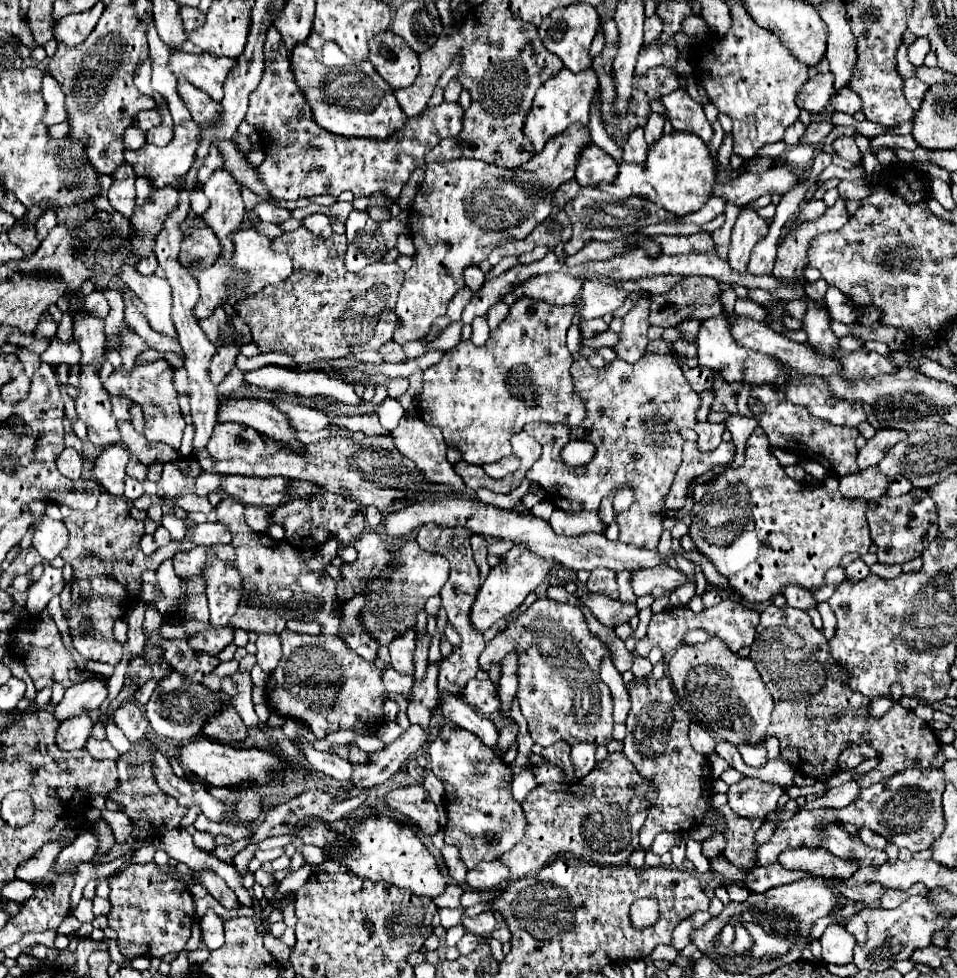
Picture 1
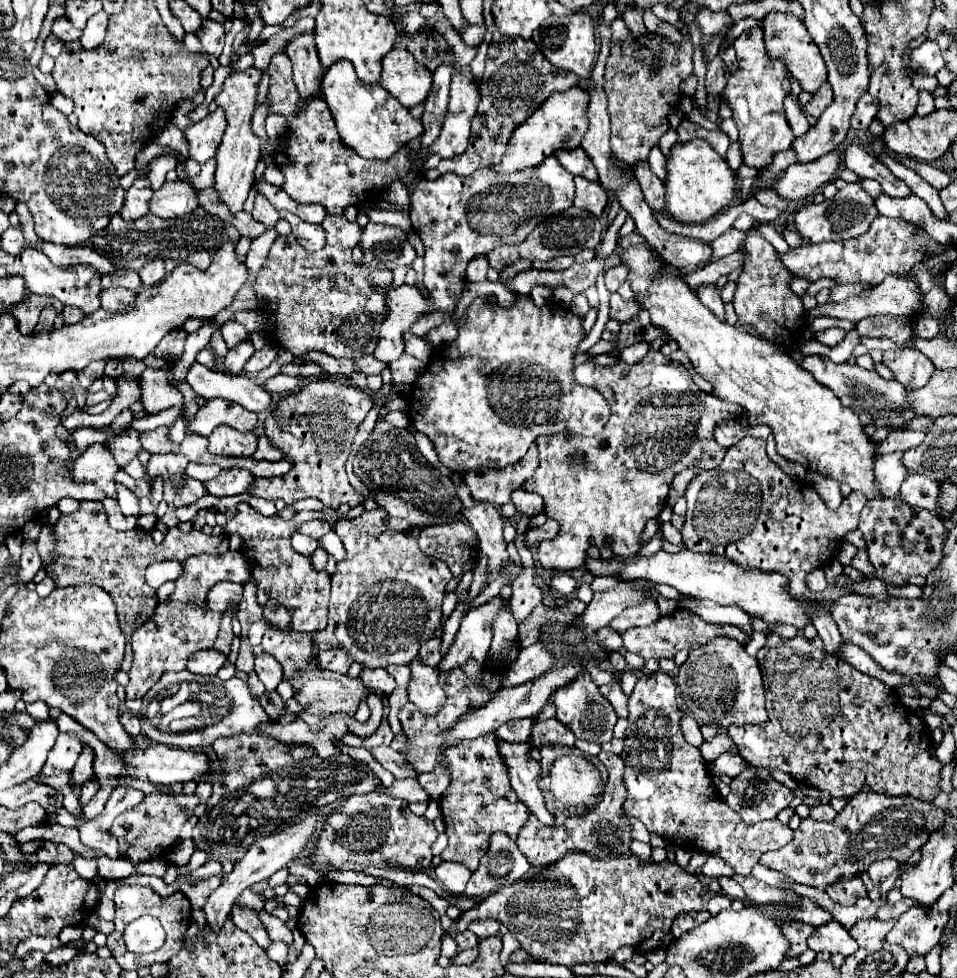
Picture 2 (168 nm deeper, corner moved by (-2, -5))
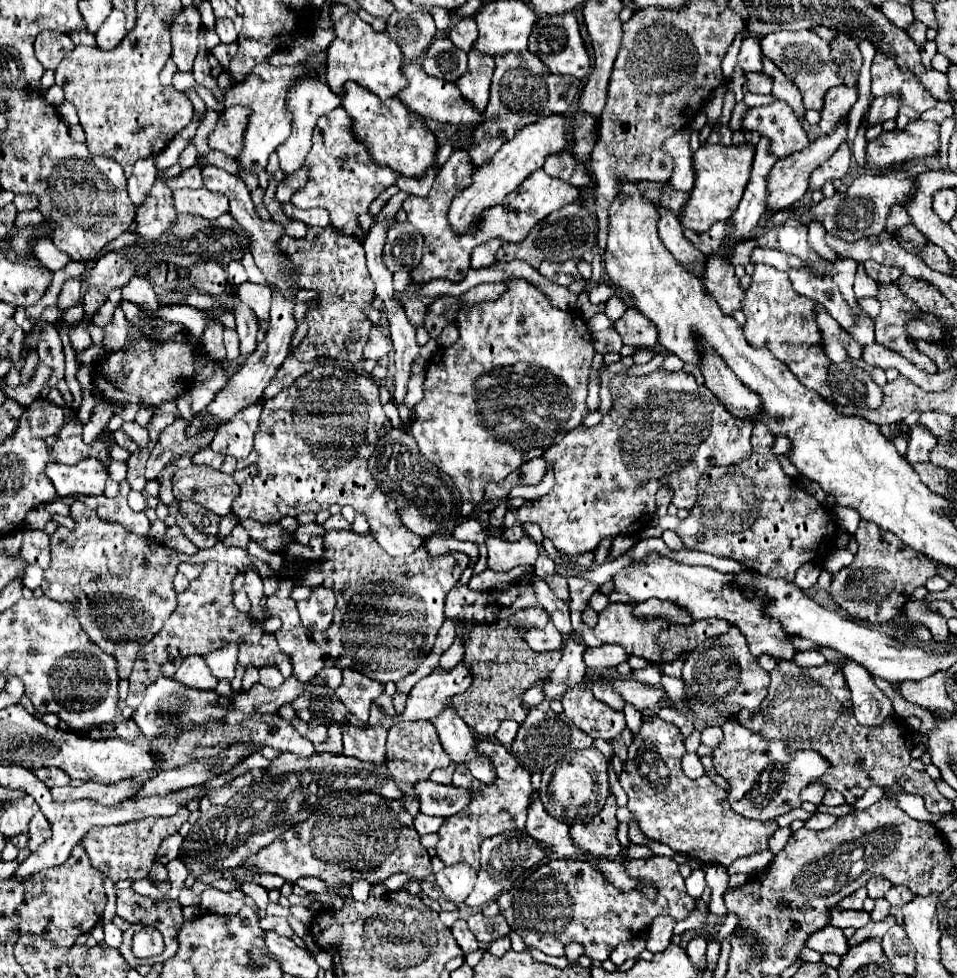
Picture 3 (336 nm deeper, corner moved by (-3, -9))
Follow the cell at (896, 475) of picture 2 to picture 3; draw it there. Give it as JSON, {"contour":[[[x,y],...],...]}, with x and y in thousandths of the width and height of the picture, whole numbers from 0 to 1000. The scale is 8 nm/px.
{"contour":[[[956,433],[956,435],[952,435],[952,441],[950,441],[950,459],[948,459],[946,469],[952,475],[967,473],[967,471],[971,471],[971,465],[977,455],[979,455],[979,447],[962,433]]]}

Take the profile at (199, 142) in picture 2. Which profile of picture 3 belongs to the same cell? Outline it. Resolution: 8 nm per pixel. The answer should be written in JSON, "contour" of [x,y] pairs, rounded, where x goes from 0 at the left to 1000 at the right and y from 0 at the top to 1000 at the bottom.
{"contour":[[[237,109],[227,124],[225,134],[218,140],[218,150],[225,154],[233,154],[239,161],[248,161],[252,156],[258,124],[260,109]]]}

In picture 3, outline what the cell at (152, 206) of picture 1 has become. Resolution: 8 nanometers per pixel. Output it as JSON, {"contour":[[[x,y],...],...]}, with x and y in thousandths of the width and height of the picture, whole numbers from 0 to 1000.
{"contour":[[[185,193],[181,195],[181,201],[185,218],[200,218],[214,224],[227,224],[229,220],[239,216],[239,203],[216,193]]]}

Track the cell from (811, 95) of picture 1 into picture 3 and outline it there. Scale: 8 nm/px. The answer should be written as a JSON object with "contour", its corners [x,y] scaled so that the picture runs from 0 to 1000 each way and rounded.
{"contour":[[[877,87],[877,89],[870,89],[870,91],[864,93],[864,97],[862,97],[862,109],[858,113],[858,126],[856,126],[860,138],[870,134],[870,130],[875,126],[879,126],[879,122],[885,124],[885,120],[889,116],[889,109],[893,107],[896,99],[898,99],[896,89]]]}

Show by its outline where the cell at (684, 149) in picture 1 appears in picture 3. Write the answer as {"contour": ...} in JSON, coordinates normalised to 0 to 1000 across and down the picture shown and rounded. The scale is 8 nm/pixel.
{"contour":[[[739,146],[730,150],[730,154],[724,156],[726,191],[720,195],[720,208],[714,212],[712,230],[724,234],[726,238],[737,238],[745,228],[760,226],[768,218],[776,201],[776,195],[783,187],[787,158],[789,158],[789,150],[785,146],[774,146],[772,150]]]}

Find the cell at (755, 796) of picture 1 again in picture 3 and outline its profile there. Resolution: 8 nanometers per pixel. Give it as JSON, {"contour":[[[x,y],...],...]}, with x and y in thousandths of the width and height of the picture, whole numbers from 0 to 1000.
{"contour":[[[768,737],[755,739],[753,745],[755,756],[745,768],[745,784],[762,801],[764,827],[781,837],[806,839],[814,833],[824,831],[827,827],[837,825],[837,807],[866,788],[866,780],[862,780],[862,776],[858,776],[854,768],[827,768],[822,762],[804,758]]]}

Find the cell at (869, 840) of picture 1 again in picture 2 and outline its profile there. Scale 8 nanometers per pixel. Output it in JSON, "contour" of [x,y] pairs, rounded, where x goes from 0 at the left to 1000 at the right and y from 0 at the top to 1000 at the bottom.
{"contour":[[[924,878],[924,880],[913,880],[909,887],[907,887],[907,895],[909,899],[920,905],[928,895],[932,895],[934,891],[938,889],[938,880],[934,878]]]}

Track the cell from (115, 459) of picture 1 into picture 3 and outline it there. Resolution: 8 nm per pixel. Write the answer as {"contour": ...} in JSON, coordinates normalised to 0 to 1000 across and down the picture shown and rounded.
{"contour":[[[87,469],[78,475],[62,475],[51,473],[47,478],[47,486],[51,486],[64,508],[72,506],[106,506],[112,492],[112,478],[101,469]]]}

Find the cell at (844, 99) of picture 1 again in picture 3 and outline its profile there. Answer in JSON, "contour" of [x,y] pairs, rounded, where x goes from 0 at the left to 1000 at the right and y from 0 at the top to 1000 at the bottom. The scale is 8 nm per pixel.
{"contour":[[[937,97],[914,99],[910,113],[906,116],[906,126],[916,128],[916,126],[925,126],[927,122],[935,122],[939,109],[941,109],[941,101],[937,101]]]}

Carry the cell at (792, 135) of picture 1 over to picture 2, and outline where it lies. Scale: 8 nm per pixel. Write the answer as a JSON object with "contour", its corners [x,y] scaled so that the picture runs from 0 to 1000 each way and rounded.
{"contour":[[[828,97],[821,99],[819,111],[821,111],[821,122],[823,122],[823,126],[825,126],[828,134],[830,134],[830,138],[832,138],[832,140],[838,140],[838,138],[844,134],[844,130],[846,130],[844,122],[842,122],[842,116],[834,109],[834,105],[828,101]]]}

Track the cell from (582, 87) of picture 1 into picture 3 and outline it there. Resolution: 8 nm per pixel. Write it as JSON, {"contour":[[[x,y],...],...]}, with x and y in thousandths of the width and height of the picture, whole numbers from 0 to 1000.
{"contour":[[[576,118],[576,120],[563,122],[561,126],[544,132],[534,144],[528,144],[524,148],[524,152],[515,158],[515,163],[511,163],[511,167],[503,169],[503,173],[498,173],[494,177],[494,187],[475,199],[475,203],[469,212],[469,220],[467,220],[473,236],[478,240],[492,238],[494,230],[501,228],[503,218],[507,214],[524,210],[528,206],[528,201],[534,195],[538,195],[557,175],[567,171],[567,165],[572,158],[584,156],[595,148],[597,148],[597,144],[595,144],[595,136],[592,136],[592,124],[586,118]]]}

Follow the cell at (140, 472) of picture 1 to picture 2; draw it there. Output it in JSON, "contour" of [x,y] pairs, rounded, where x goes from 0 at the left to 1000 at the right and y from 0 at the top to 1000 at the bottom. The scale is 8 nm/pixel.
{"contour":[[[140,439],[134,441],[134,443],[130,443],[130,445],[125,445],[125,447],[121,447],[121,449],[117,449],[117,451],[113,451],[113,455],[115,455],[117,463],[121,465],[121,471],[123,471],[123,475],[127,480],[138,469],[142,469],[144,463],[148,461],[148,455],[144,451],[144,441],[140,441]]]}

